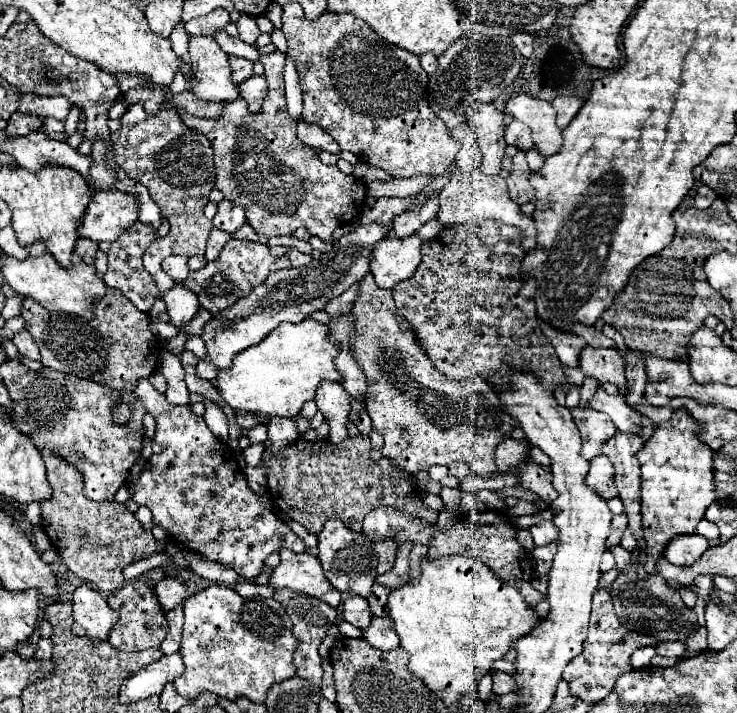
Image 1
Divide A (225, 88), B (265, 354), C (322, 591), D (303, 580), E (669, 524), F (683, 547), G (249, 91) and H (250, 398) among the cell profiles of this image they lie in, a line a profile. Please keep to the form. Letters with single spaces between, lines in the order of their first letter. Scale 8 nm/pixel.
A
B H
C D
E
F
G

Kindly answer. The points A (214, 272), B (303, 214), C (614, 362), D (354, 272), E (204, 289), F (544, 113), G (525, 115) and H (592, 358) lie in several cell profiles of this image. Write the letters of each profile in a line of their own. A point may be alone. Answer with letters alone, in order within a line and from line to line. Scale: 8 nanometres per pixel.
A E
B
C H
D
F G

